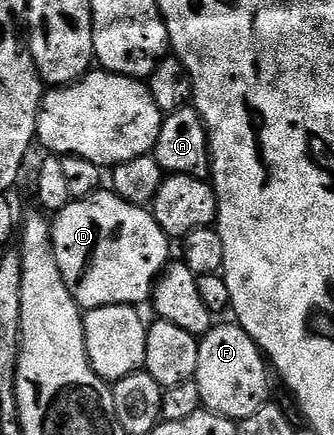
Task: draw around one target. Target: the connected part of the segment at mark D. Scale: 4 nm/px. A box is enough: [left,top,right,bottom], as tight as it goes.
[50,190,172,310]

